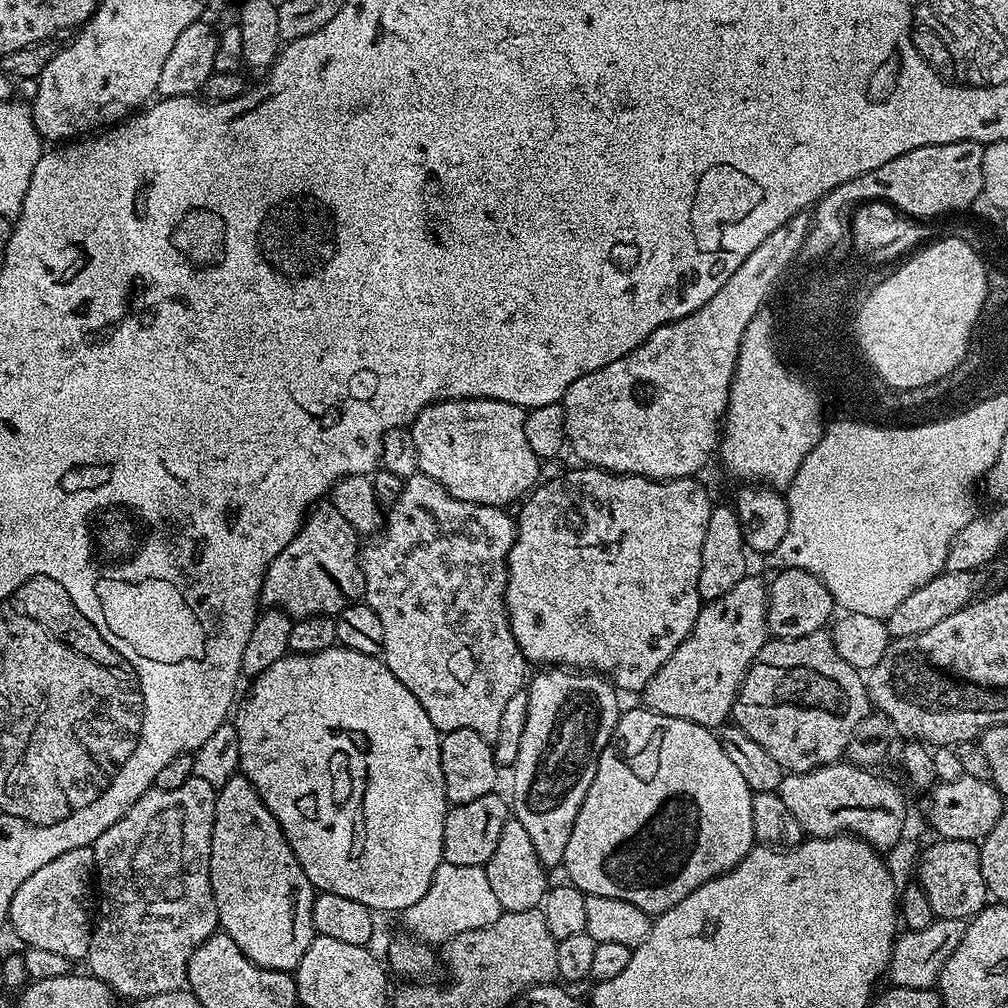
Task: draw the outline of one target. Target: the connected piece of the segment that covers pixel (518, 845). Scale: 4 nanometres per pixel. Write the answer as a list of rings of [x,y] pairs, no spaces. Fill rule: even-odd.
[[[510,818],[506,826],[502,826],[502,835],[498,838],[498,846],[494,854],[490,854],[488,863],[483,865],[486,878],[498,897],[501,909],[505,912],[521,912],[531,908],[540,908],[544,902],[544,895],[550,887],[549,873],[543,862],[538,858],[530,834],[526,834],[522,822]],[[548,875],[548,876],[547,876]]]

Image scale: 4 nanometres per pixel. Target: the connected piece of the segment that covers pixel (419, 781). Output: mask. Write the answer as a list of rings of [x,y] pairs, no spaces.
[[[343,646],[305,656],[286,655],[249,684],[252,685],[249,686],[244,701],[242,696],[234,712],[240,751],[239,771],[256,787],[262,802],[270,810],[270,814],[274,814],[278,826],[282,826],[282,834],[286,834],[286,842],[290,842],[290,850],[294,850],[294,858],[298,858],[313,889],[317,893],[329,892],[339,894],[341,898],[350,898],[353,902],[362,902],[362,906],[372,909],[376,914],[402,914],[407,908],[414,906],[414,902],[418,902],[418,898],[422,898],[422,894],[430,890],[430,882],[444,859],[442,830],[446,826],[446,814],[450,807],[442,778],[441,733],[436,731],[434,722],[426,718],[422,702],[418,702],[418,698],[414,698],[414,694],[410,694],[410,690],[406,690],[406,686],[402,686],[398,678],[394,678],[380,656],[358,654],[358,650]]]

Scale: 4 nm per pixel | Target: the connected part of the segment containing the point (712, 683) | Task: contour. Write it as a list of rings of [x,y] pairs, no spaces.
[[[749,574],[734,590],[701,607],[690,634],[644,688],[643,707],[670,718],[689,720],[709,730],[719,729],[725,723],[723,720],[731,717],[740,683],[769,636],[768,590],[765,581]]]

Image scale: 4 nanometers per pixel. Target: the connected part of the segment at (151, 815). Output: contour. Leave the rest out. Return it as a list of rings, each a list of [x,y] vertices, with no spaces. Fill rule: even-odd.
[[[194,775],[182,782],[178,790],[153,786],[91,845],[101,900],[86,957],[87,971],[106,982],[117,997],[129,996],[129,1001],[135,1002],[184,988],[194,950],[220,928],[218,906],[210,886],[210,842],[217,791],[210,782],[202,782]]]

